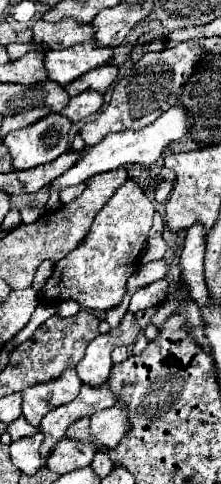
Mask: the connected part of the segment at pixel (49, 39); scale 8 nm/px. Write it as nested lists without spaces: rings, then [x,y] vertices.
[[[66,18],[66,22],[44,22],[36,20],[34,24],[34,36],[32,42],[46,44],[50,50],[64,50],[72,48],[76,44],[82,44],[86,40],[92,40],[94,30],[92,26],[78,26],[72,18]]]

